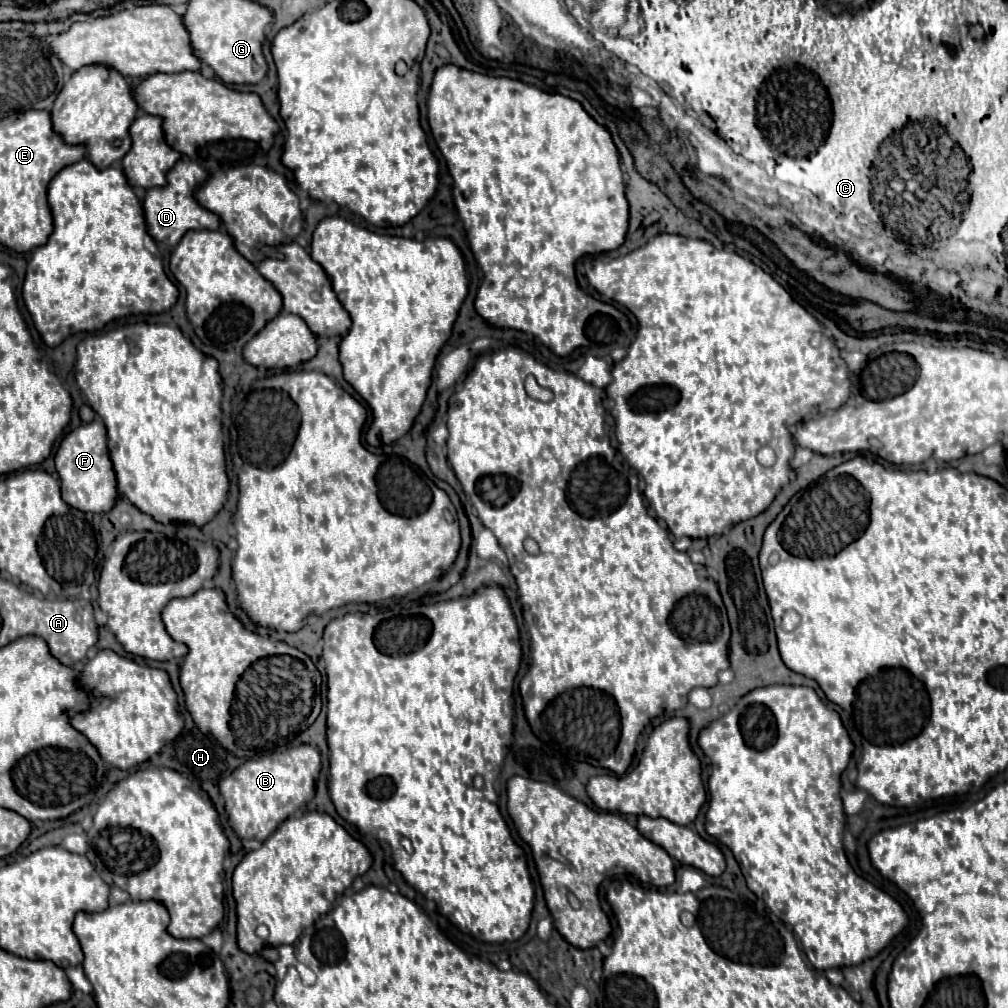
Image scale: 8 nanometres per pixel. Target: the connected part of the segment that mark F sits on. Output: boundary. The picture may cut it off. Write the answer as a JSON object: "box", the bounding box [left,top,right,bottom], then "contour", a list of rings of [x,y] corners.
{"box":[56,417,116,513],"contour":[[[96,417],[92,423],[80,425],[68,435],[64,435],[56,457],[56,471],[60,475],[62,499],[80,511],[106,513],[116,501],[116,479],[112,471],[112,461],[106,449],[106,429],[104,423]]]}

